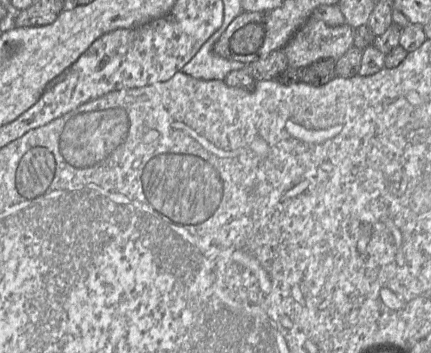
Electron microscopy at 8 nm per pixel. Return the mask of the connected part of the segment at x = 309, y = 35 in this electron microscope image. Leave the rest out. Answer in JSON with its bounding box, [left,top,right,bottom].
[282,16,353,67]

